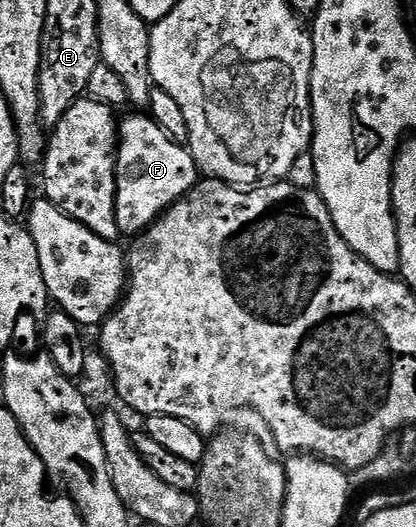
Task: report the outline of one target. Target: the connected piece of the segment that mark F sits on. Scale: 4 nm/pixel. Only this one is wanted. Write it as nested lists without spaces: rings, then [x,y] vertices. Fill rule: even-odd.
[[[134,114],[121,121],[119,125],[119,146],[117,158],[117,204],[116,220],[119,233],[129,238],[145,232],[154,222],[182,196],[191,191],[200,179],[198,167],[195,166],[189,149],[175,143],[164,134],[163,128],[155,123],[153,117],[146,114]]]

